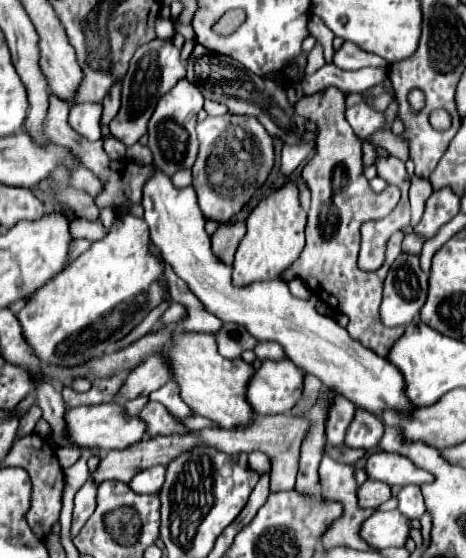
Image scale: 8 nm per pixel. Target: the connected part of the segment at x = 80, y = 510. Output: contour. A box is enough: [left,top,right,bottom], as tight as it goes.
[72,477,96,537]

